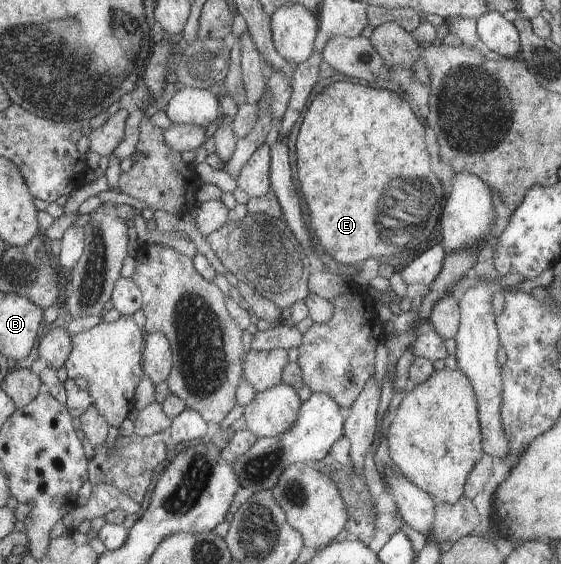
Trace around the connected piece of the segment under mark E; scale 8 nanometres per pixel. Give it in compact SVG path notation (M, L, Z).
M335 82L311 101L295 143L297 179L309 207L310 234L318 239L338 267L358 264L369 257L397 255L406 248L417 247L437 227L437 215L442 215L443 190L431 170L423 125L423 119L417 118L409 102L395 92L373 88L373 85Z

